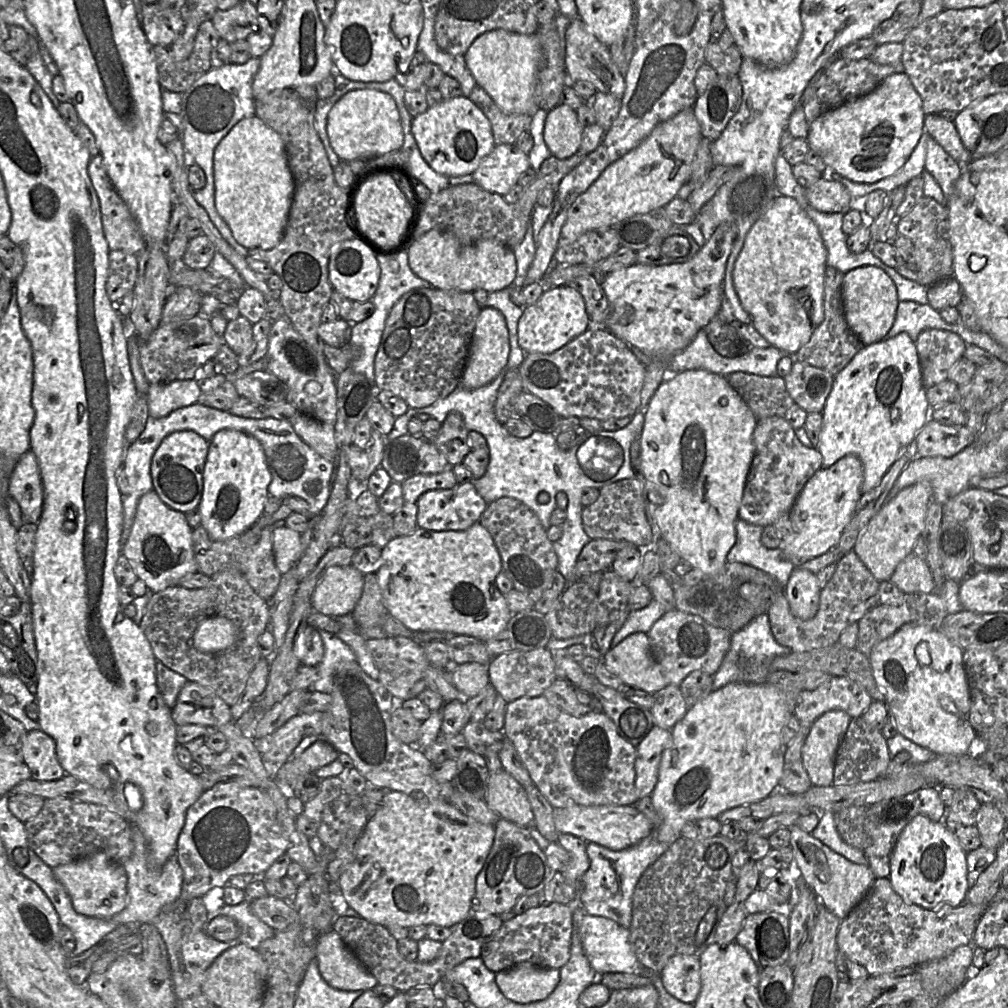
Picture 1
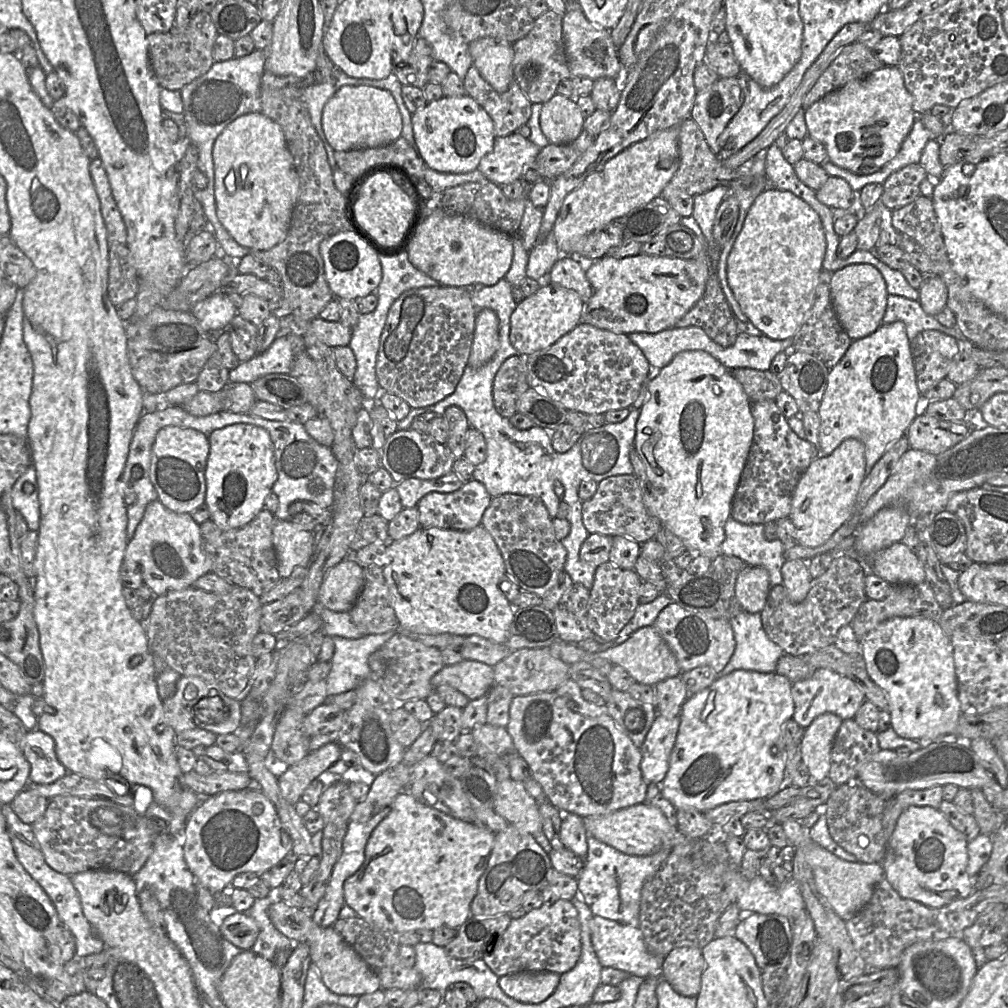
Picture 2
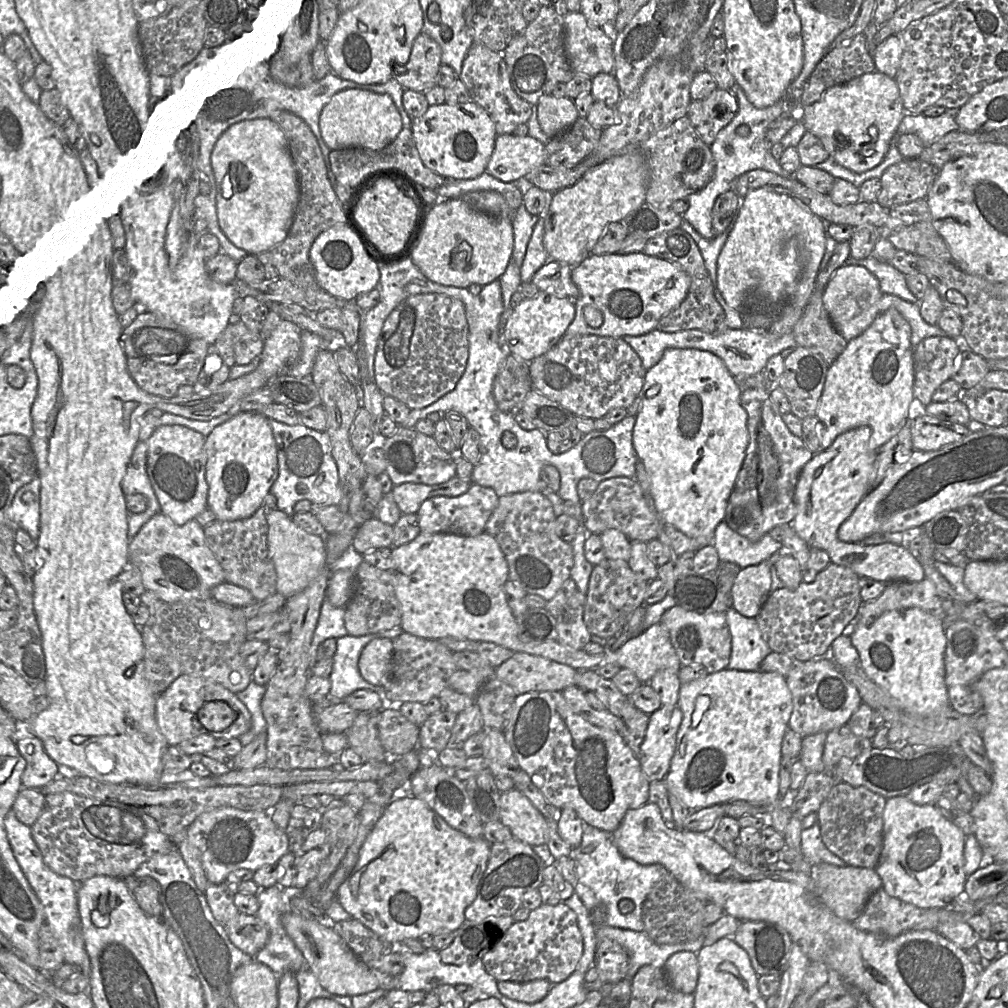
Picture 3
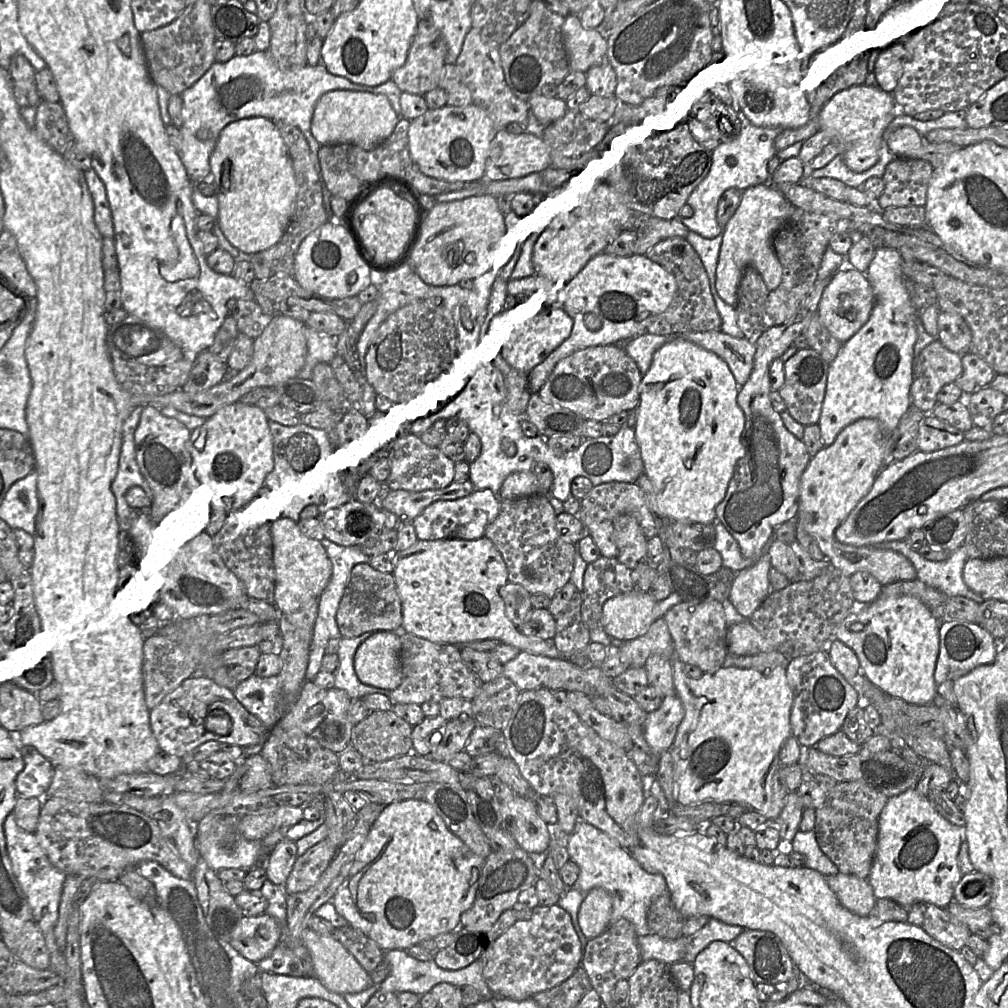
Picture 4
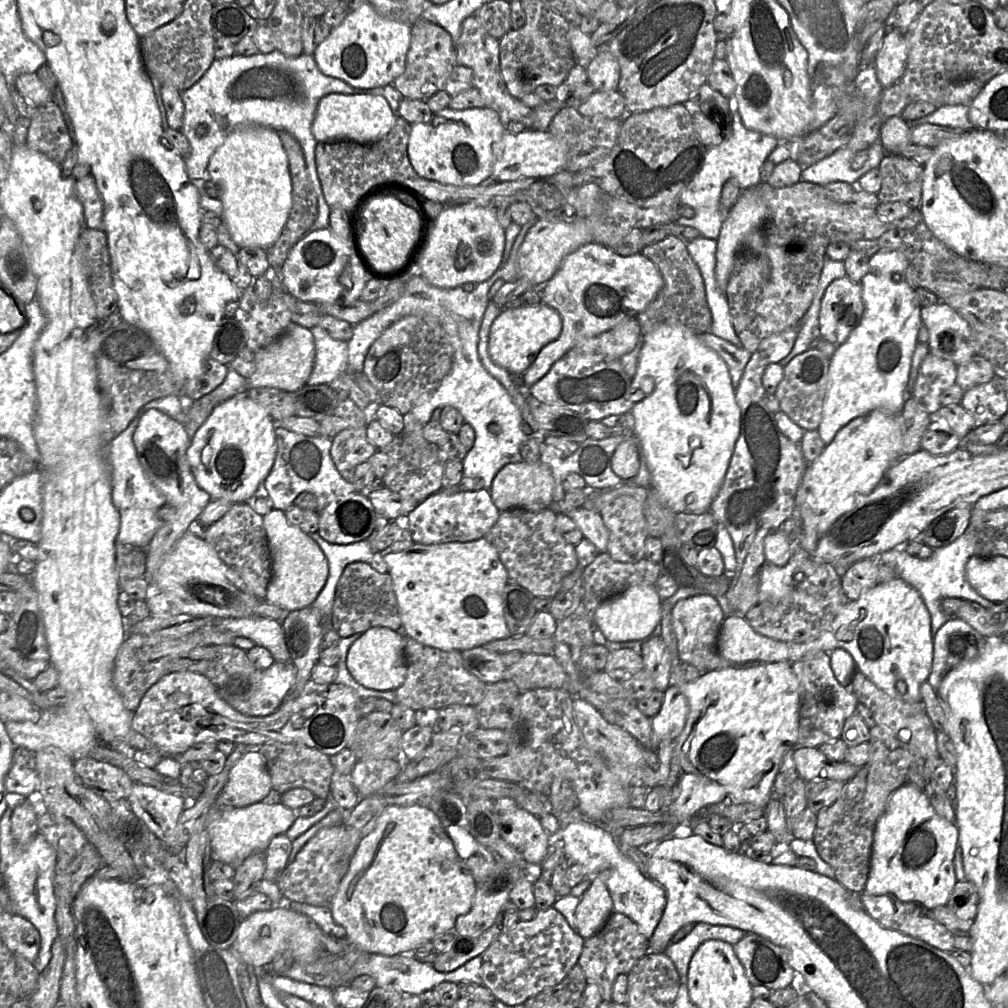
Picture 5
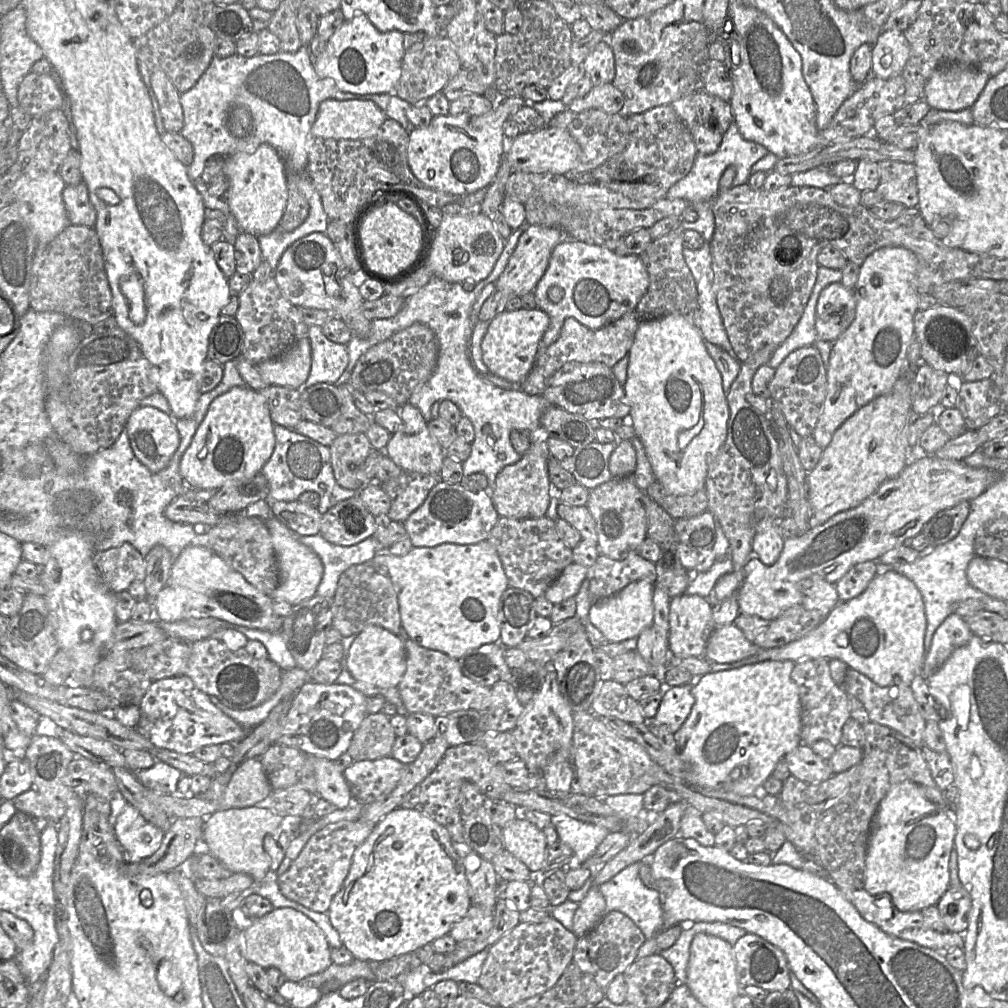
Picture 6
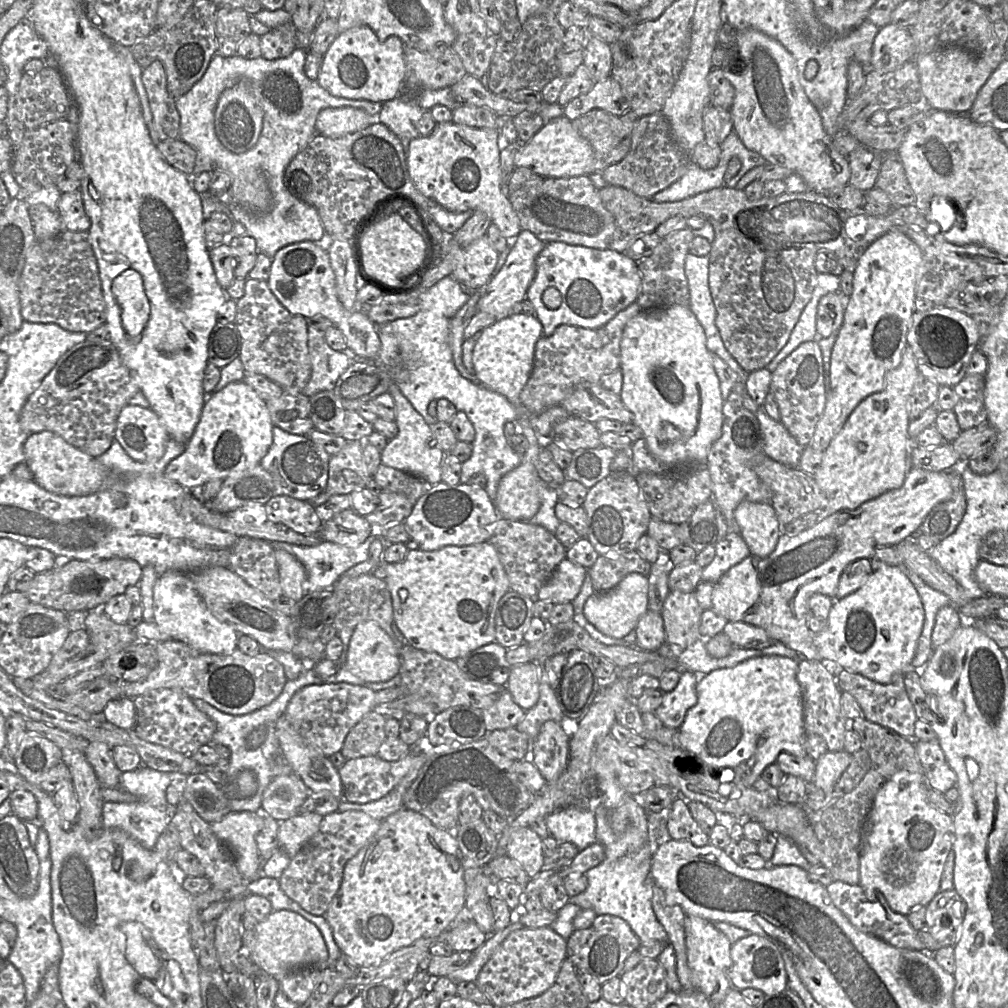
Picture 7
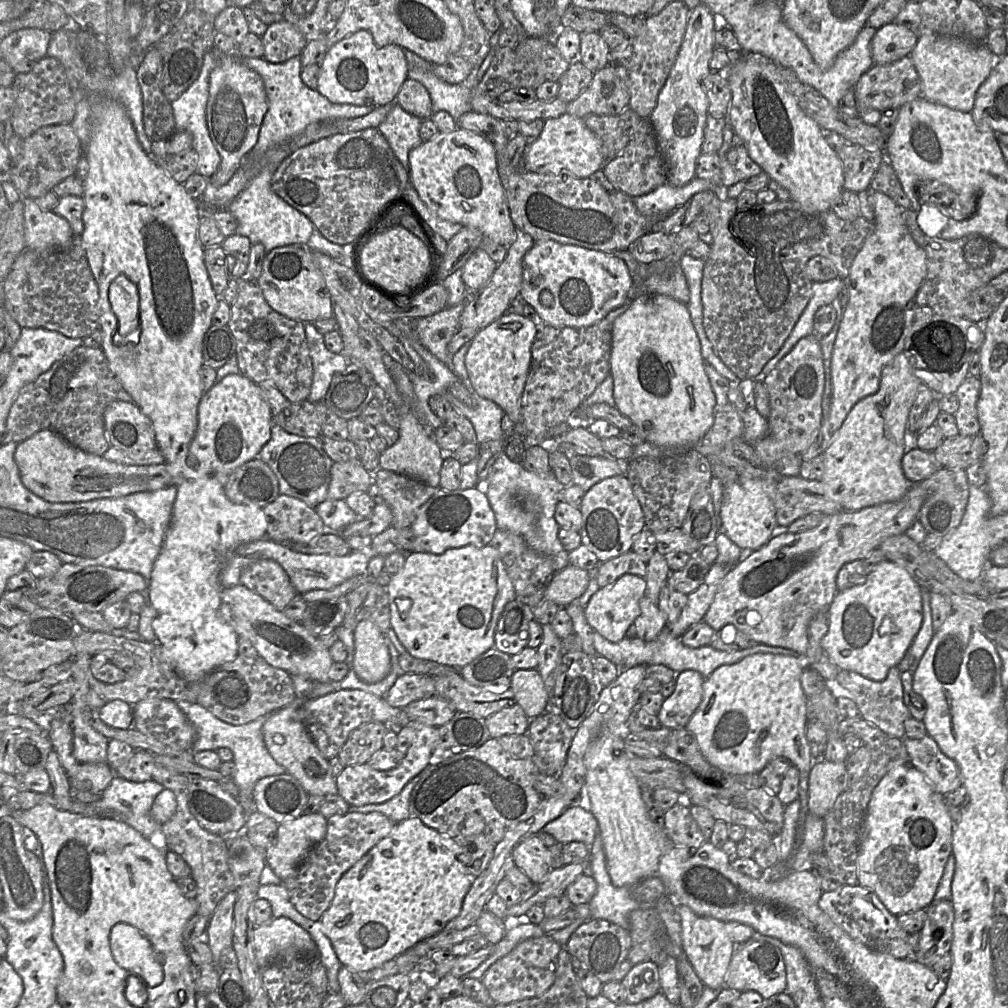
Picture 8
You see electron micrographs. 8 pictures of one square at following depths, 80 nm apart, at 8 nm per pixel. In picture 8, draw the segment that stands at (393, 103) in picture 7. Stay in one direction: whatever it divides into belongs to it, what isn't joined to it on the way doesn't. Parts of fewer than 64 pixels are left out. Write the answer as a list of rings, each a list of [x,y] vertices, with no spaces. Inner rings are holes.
[[[395,102],[378,130],[387,140],[402,166],[409,169],[409,153],[423,141],[420,137],[421,119],[409,114]]]

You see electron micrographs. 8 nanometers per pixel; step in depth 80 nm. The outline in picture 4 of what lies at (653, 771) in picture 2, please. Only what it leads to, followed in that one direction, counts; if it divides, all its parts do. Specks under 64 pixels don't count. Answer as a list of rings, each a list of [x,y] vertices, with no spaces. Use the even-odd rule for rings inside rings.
[[[676,693],[665,696],[661,706],[648,713],[644,738],[657,755],[670,750],[684,716],[684,706]]]

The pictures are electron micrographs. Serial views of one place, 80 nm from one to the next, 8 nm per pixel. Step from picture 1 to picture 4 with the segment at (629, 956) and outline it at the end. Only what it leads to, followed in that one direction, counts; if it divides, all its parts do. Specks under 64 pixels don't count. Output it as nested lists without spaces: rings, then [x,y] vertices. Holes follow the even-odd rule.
[[[655,934],[638,936],[637,941],[642,961],[659,960],[668,965],[683,959],[691,936],[681,936],[677,939],[663,939]]]

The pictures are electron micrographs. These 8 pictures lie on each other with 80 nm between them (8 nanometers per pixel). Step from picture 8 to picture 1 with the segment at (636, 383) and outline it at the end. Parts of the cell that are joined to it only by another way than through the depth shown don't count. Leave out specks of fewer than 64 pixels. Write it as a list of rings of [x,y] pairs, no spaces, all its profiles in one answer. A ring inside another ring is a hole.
[[[691,369],[669,375],[658,386],[645,408],[644,424],[640,434],[641,472],[643,474],[643,496],[647,508],[647,518],[651,524],[654,541],[660,539],[662,535],[677,551],[681,559],[687,561],[692,568],[701,570],[705,576],[715,574],[723,568],[727,562],[727,554],[736,542],[735,523],[754,456],[753,434],[757,420],[750,407],[726,378],[706,369]]]

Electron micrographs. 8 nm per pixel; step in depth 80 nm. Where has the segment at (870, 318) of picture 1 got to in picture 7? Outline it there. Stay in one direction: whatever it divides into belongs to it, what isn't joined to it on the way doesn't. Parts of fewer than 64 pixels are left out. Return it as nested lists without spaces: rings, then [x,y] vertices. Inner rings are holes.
[[[838,291],[828,293],[820,299],[816,313],[817,342],[819,338],[827,338],[840,330],[848,299]]]

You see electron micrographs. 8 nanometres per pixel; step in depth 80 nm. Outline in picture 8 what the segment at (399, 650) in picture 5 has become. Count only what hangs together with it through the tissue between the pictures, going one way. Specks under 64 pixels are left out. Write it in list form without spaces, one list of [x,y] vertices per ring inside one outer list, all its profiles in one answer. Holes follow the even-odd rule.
[[[364,619],[352,629],[352,666],[366,683],[383,680],[391,669],[391,658],[383,632],[372,621]]]

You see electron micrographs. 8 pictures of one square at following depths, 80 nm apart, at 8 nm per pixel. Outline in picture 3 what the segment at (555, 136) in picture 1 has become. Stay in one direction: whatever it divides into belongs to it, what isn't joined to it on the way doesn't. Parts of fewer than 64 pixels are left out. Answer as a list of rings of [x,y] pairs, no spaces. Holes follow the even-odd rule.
[[[543,95],[536,106],[538,123],[548,138],[568,129],[579,117],[573,99],[567,96]]]

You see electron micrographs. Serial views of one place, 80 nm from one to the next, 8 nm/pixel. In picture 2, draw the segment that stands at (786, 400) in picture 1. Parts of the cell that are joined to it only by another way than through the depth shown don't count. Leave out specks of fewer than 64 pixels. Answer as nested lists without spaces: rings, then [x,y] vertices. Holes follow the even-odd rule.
[[[735,368],[730,371],[741,384],[750,402],[775,400],[783,391],[780,379],[769,370]]]

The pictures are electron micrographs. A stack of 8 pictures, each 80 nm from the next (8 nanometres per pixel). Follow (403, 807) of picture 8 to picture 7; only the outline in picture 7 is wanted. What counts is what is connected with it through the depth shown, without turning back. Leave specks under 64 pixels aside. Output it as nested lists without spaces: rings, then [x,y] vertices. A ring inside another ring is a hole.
[[[397,785],[385,797],[365,804],[341,800],[338,812],[361,811],[382,821],[403,808],[403,799],[407,790],[407,788]]]

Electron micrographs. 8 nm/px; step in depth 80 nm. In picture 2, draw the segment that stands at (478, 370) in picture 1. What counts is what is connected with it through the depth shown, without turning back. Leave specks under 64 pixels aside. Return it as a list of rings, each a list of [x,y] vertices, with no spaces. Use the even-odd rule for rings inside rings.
[[[484,308],[476,314],[468,365],[480,367],[487,363],[499,347],[499,319],[495,311]]]

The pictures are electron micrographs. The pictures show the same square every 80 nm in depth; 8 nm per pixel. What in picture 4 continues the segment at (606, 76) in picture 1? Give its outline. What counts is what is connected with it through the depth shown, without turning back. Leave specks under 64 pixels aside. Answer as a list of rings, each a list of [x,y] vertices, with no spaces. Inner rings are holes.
[[[570,13],[565,17],[562,33],[572,71],[586,73],[591,67],[607,59],[607,33],[600,31],[600,26],[596,29],[585,29],[579,15]]]

